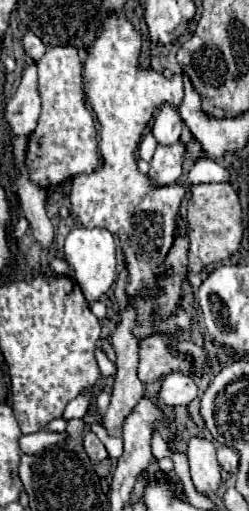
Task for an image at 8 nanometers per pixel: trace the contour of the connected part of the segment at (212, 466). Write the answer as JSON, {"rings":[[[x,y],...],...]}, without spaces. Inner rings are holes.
{"rings":[[[193,437],[187,447],[191,479],[199,495],[213,495],[221,487],[221,465],[215,457],[215,443]]]}

